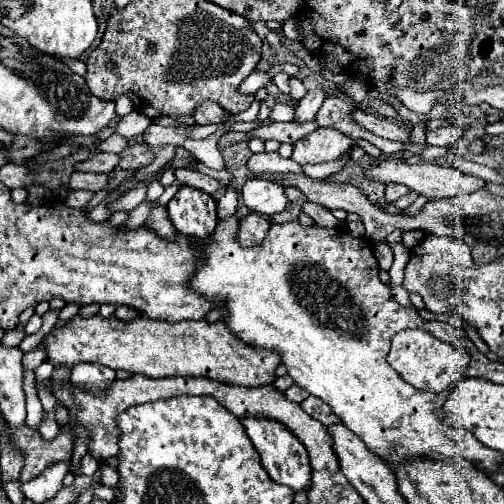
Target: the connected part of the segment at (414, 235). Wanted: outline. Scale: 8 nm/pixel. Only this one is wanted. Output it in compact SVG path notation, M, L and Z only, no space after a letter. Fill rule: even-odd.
M406 231L406 233L402 233L402 245L408 247L408 249L416 247L418 243L422 243L422 239L424 239L422 231Z

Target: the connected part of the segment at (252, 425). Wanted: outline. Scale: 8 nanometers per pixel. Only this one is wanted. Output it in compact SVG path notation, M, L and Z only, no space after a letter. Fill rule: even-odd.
M244 417L240 419L246 435L250 437L250 441L254 443L256 451L260 453L262 465L266 467L268 475L280 483L280 485L288 485L296 491L310 487L310 479L312 479L312 469L310 469L310 461L308 461L308 451L302 445L300 439L294 437L294 433L284 427L280 421L274 419L266 419L266 417Z

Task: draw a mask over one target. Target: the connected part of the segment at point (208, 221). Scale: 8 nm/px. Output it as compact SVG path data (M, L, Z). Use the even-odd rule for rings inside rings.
M180 187L168 203L168 217L178 233L196 239L210 237L218 225L216 201L208 193L192 187Z

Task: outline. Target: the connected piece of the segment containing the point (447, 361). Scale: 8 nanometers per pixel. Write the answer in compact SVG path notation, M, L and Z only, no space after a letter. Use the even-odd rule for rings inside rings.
M406 329L394 335L388 363L402 375L404 381L414 385L416 389L440 393L460 381L460 377L468 369L470 351L462 347L454 347L450 343L442 343L440 339L436 339L424 329Z

